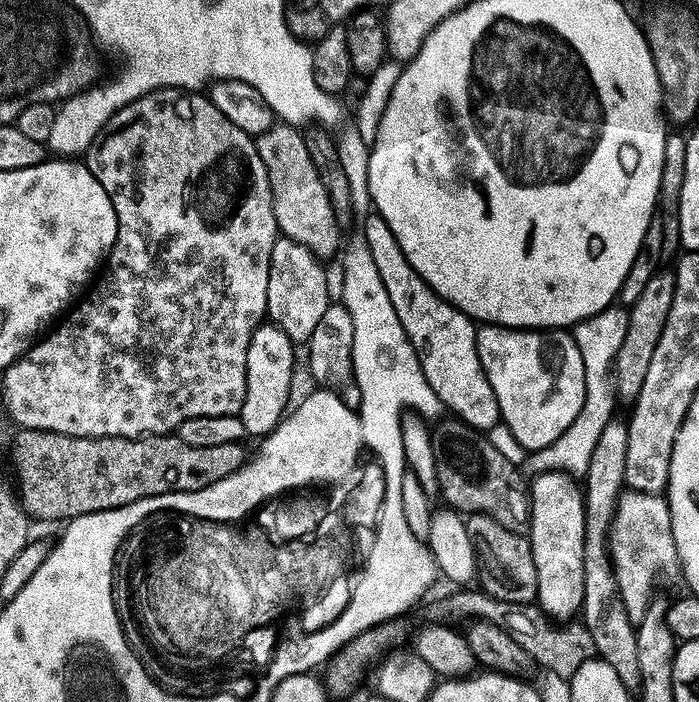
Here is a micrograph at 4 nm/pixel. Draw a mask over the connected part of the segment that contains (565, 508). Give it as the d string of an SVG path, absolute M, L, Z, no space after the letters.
M542 472L530 484L532 527L530 543L534 566L538 566L538 607L545 616L557 622L572 622L581 615L586 598L586 506L584 494L573 477L564 472Z

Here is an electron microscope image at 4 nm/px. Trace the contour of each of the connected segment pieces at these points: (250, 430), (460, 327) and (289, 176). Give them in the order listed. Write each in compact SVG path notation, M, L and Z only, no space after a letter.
M265 322L254 334L250 342L250 354L246 358L246 402L239 415L249 437L267 438L285 421L289 411L288 399L292 396L292 379L296 376L296 352L297 345L293 344L292 339L277 324Z
M379 214L369 215L363 224L362 235L370 246L370 262L378 266L378 274L382 274L382 282L386 282L386 294L390 294L390 302L394 302L402 330L406 330L422 362L422 370L432 392L438 394L445 409L453 412L457 421L467 424L477 433L488 434L493 428L501 427L498 398L494 398L494 386L490 386L486 370L482 370L482 362L478 358L477 321L443 300L420 277L418 270L410 266L394 230L390 230Z
M277 123L268 133L256 140L256 149L266 162L266 174L270 174L270 186L274 194L274 218L278 222L283 239L306 246L321 262L329 262L340 252L342 231L335 221L334 207L318 178L317 167L306 148L305 133L299 127Z

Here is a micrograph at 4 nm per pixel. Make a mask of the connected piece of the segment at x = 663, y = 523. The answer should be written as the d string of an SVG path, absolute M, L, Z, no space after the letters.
M625 495L616 510L616 517L613 518L612 530L608 533L608 551L612 553L612 568L616 572L618 590L622 594L628 617L633 622L639 622L652 605L652 591L656 588L660 572L680 567L667 499L663 495Z

